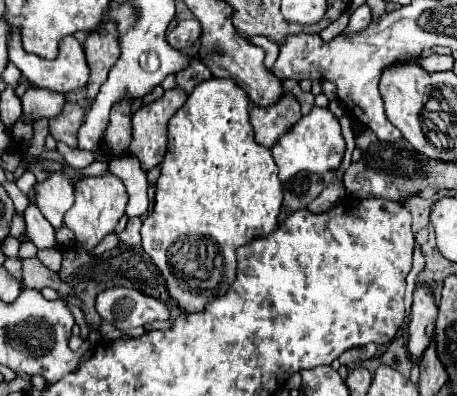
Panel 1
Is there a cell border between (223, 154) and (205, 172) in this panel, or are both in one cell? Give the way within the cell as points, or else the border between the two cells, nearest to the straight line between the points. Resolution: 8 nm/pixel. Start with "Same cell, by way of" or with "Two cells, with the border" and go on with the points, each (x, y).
Same cell, by way of (208, 160)

